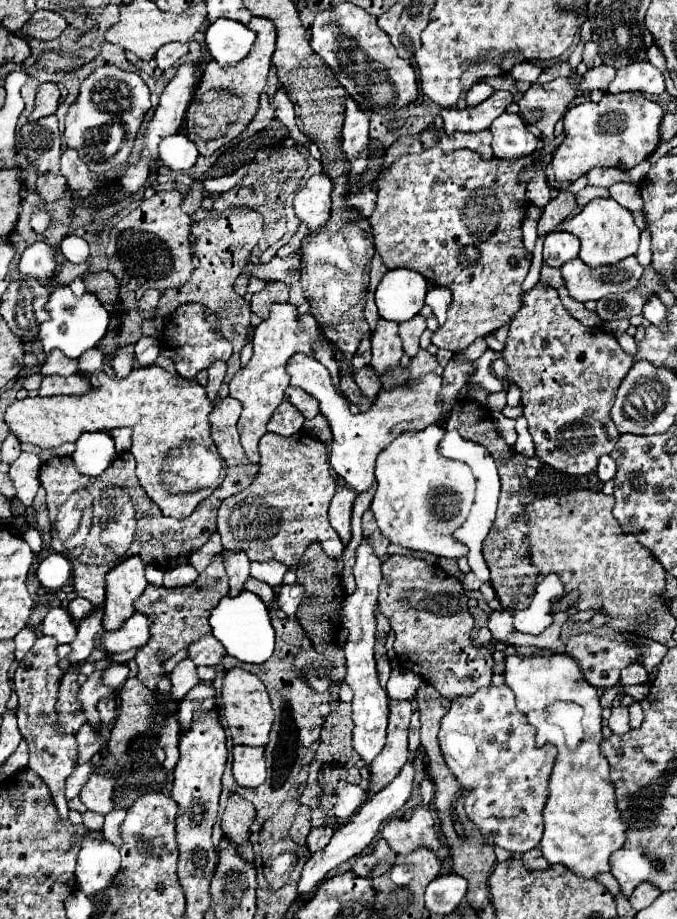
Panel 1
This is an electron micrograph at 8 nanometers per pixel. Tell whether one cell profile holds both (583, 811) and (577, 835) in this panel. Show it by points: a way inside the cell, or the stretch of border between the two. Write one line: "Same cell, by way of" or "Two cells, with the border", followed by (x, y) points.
Same cell, by way of (574, 822)

